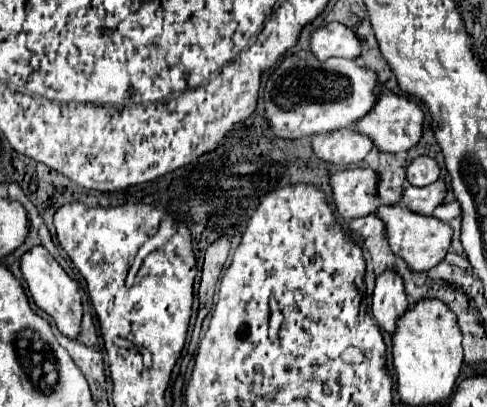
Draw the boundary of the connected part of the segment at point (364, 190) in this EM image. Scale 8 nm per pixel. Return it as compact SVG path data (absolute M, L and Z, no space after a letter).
M346 168L330 174L334 208L342 220L362 218L376 210L376 172L372 168Z

